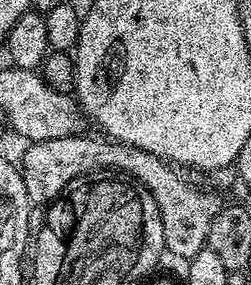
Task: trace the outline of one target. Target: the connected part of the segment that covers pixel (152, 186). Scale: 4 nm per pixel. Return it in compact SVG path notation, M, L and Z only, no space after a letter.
M75 134L24 146L24 155L18 158L18 169L22 176L22 184L26 184L29 203L50 204L62 193L66 184L70 184L70 180L95 174L97 170L115 170L118 174L135 178L146 187L150 196L154 196L162 216L164 249L169 255L172 253L176 258L187 260L205 249L210 224L214 221L214 216L218 216L222 205L222 199L218 195L191 186L180 176L179 169L173 168L164 159L150 152L142 152L142 148L134 148L130 144L117 142L107 136L88 137L84 134Z

